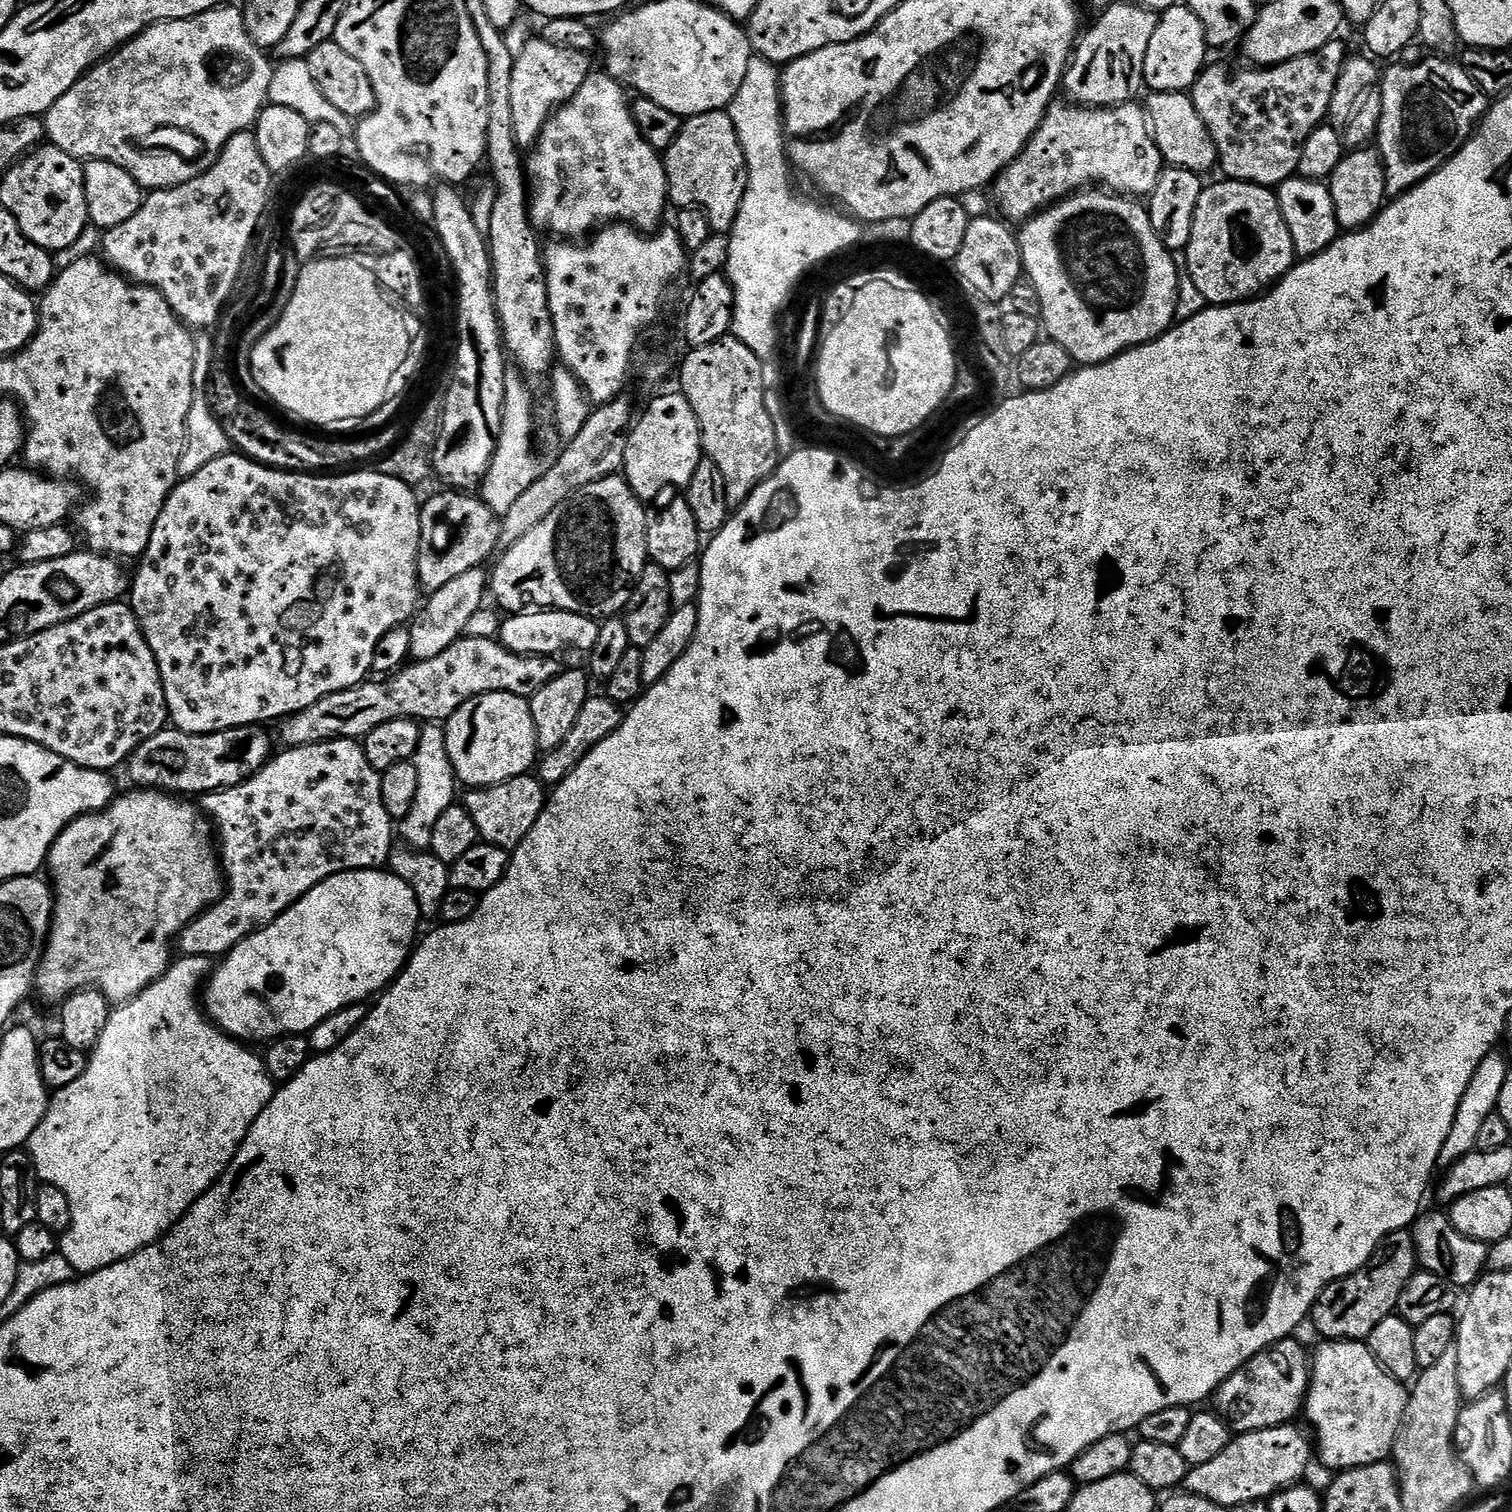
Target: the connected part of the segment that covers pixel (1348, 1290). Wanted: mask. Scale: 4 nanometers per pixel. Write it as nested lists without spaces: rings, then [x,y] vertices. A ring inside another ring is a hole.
[[[1411,1231],[1395,1232],[1384,1239],[1376,1253],[1354,1274],[1335,1280],[1317,1298],[1310,1313],[1310,1324],[1329,1340],[1367,1341],[1370,1330],[1399,1309],[1406,1282],[1418,1271],[1416,1247]]]

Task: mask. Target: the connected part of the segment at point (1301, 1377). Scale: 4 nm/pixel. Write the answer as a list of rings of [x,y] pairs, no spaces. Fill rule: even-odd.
[[[1289,1338],[1287,1340],[1279,1340],[1276,1344],[1273,1344],[1271,1349],[1266,1352],[1259,1352],[1258,1355],[1252,1360],[1248,1360],[1244,1363],[1244,1367],[1238,1369],[1234,1374],[1230,1374],[1230,1378],[1226,1378],[1220,1384],[1220,1387],[1216,1389],[1214,1393],[1214,1411],[1217,1416],[1221,1416],[1225,1422],[1228,1423],[1229,1428],[1232,1429],[1233,1433],[1239,1434],[1242,1432],[1253,1432],[1254,1430],[1266,1430],[1267,1428],[1277,1428],[1283,1424],[1293,1423],[1297,1418],[1296,1415],[1301,1415],[1302,1409],[1305,1407],[1308,1399],[1308,1387],[1312,1385],[1312,1356],[1310,1352],[1307,1352],[1302,1345],[1296,1341],[1296,1338]]]

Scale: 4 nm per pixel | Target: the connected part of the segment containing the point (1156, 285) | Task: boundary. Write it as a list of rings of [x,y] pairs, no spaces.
[[[1081,190],[1073,195],[1064,197],[1051,208],[1036,213],[1031,220],[1019,229],[1020,257],[1024,263],[1023,275],[1032,283],[1034,290],[1038,290],[1038,298],[1042,298],[1042,328],[1047,339],[1058,342],[1058,346],[1066,346],[1073,361],[1080,366],[1104,364],[1113,360],[1129,348],[1141,348],[1144,344],[1151,344],[1160,339],[1165,332],[1173,327],[1176,320],[1176,299],[1178,298],[1178,261],[1169,252],[1165,244],[1154,234],[1154,226],[1150,222],[1147,207],[1139,199],[1113,194],[1107,190]]]

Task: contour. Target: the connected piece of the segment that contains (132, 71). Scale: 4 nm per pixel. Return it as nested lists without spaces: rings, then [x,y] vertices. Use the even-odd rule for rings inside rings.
[[[225,6],[191,16],[185,20],[166,20],[163,24],[154,24],[151,28],[144,29],[133,40],[116,49],[111,56],[101,60],[98,64],[93,64],[84,73],[83,78],[74,82],[74,86],[70,86],[70,90],[66,90],[66,94],[62,94],[62,98],[58,98],[58,102],[54,102],[54,106],[50,106],[50,110],[45,112],[42,117],[47,143],[54,145],[58,150],[66,150],[66,154],[70,154],[81,162],[89,160],[114,162],[114,166],[122,166],[122,170],[129,172],[145,190],[163,190],[182,186],[186,182],[206,174],[206,170],[210,170],[210,166],[214,166],[214,162],[218,162],[226,142],[230,142],[230,138],[234,138],[234,134],[249,131],[255,125],[260,111],[268,104],[268,95],[270,94],[270,78],[274,71],[274,64],[273,61],[268,61],[268,56],[269,53],[257,46],[250,38],[250,34],[246,30],[243,11],[239,7]],[[219,56],[237,56],[240,60],[248,60],[248,68],[236,68],[233,70],[232,76],[224,76],[219,80],[218,77],[212,76],[212,63]]]

